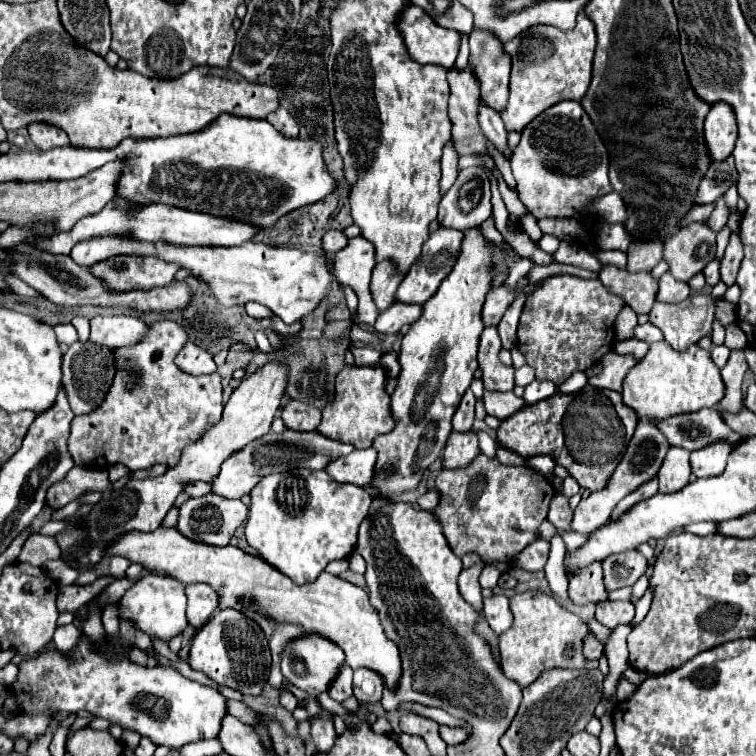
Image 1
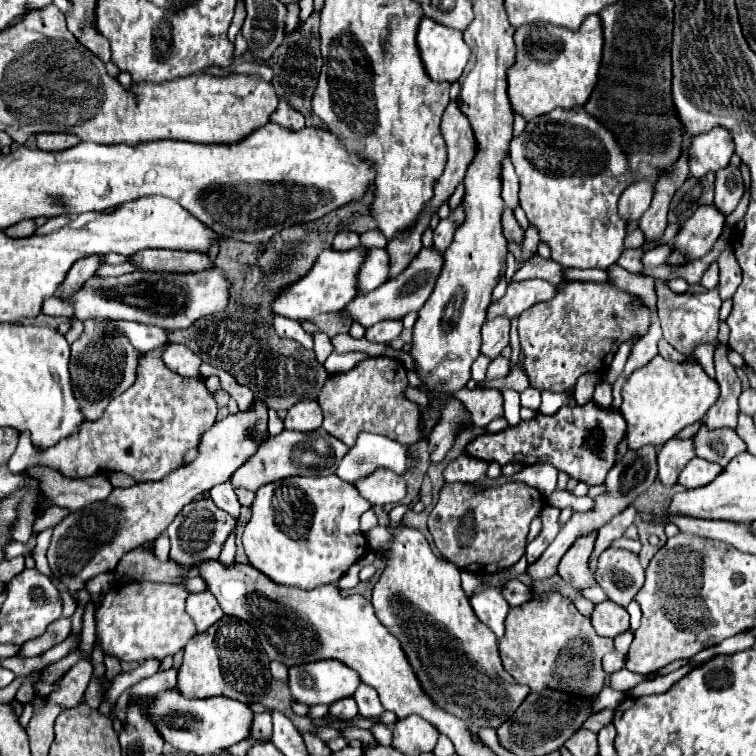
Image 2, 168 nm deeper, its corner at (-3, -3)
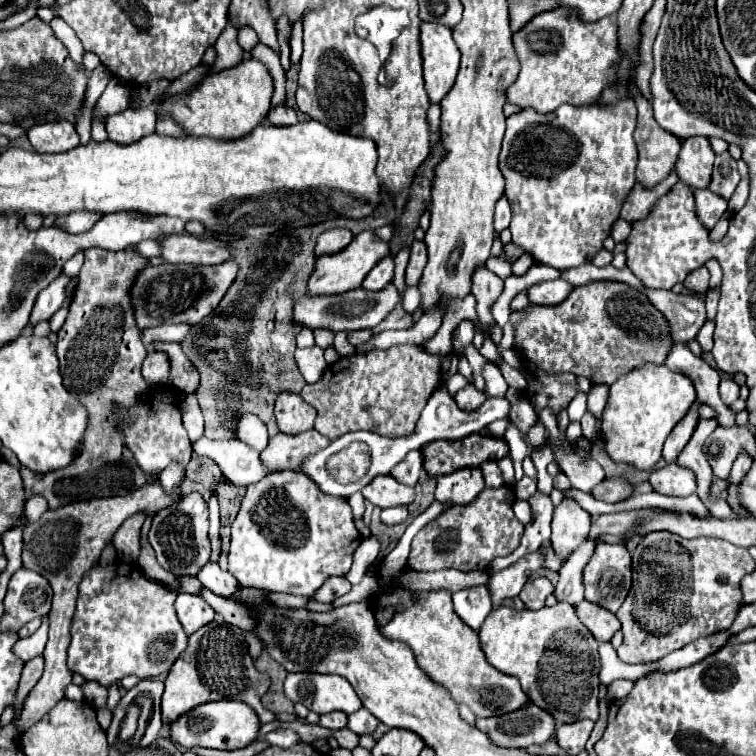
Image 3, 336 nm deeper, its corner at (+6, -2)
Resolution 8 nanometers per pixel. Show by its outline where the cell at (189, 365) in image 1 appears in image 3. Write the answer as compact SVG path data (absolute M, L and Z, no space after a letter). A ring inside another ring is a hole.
M149 352L145 362L143 362L141 374L143 374L143 378L145 378L145 382L149 386L161 386L161 384L165 384L167 378L169 378L167 356L163 352Z

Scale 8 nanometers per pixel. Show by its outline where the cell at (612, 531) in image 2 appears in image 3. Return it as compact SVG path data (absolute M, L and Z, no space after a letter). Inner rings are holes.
M585 540L559 570L559 582L555 584L557 602L569 602L577 606L583 600L583 568L595 550L593 540Z

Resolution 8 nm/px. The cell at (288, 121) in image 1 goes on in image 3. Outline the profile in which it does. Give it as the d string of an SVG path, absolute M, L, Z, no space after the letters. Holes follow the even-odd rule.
M287 104L277 106L275 110L271 110L269 116L267 116L267 120L271 124L275 124L275 126L291 126L291 124L297 124L299 122L297 120L297 112L293 108L289 108Z

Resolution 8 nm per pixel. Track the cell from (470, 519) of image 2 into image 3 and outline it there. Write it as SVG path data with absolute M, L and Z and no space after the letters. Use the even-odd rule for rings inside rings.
M501 486L497 490L485 488L483 494L469 506L451 506L445 512L441 512L433 522L429 522L411 542L411 554L409 554L409 568L413 570L445 570L445 568L457 568L457 570L485 570L489 562L497 556L509 556L521 540L523 524L515 518L513 506L507 502L511 498L511 490L507 486Z

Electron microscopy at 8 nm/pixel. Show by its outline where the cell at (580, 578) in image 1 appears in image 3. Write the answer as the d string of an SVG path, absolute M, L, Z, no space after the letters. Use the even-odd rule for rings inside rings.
M563 498L563 502L555 508L551 520L551 544L555 548L555 554L559 558L569 558L571 552L585 542L589 526L591 516L573 498Z

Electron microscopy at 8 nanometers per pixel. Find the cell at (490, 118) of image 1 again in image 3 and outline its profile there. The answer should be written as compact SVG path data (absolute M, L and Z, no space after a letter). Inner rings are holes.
M503 196L495 208L495 232L503 232L505 228L509 228L509 220L511 220L511 206Z

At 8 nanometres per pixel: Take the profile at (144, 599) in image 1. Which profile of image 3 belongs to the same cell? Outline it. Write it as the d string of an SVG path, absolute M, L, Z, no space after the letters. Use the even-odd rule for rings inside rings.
M119 561L109 562L107 566L101 566L99 562L95 564L93 570L87 570L79 584L79 596L77 596L77 606L75 614L71 620L71 644L67 648L67 666L71 672L81 674L85 680L99 682L101 686L109 688L117 684L125 676L137 676L141 680L155 678L161 674L167 674L171 664L177 660L177 656L187 648L187 634L183 626L179 626L173 602L177 598L177 590L161 586L157 582L151 582L143 578L140 569L135 563ZM157 642L165 642L165 660L155 662L151 660L151 646Z

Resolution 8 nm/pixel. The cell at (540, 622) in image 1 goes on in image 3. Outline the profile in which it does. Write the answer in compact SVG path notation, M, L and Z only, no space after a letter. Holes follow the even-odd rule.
M555 604L551 608L541 610L513 610L501 606L493 610L483 626L479 628L481 650L491 666L499 672L519 678L525 694L543 710L551 712L557 722L577 722L583 718L597 720L599 718L599 650L593 634L581 624L571 604Z

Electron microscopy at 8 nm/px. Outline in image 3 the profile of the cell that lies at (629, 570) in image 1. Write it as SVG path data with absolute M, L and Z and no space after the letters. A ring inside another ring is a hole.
M599 542L583 568L585 600L617 612L631 588L631 554L621 544Z

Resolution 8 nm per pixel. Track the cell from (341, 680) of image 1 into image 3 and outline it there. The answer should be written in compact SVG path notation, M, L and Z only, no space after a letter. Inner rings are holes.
M333 712L333 714L323 714L321 716L321 722L319 722L323 728L329 728L329 730L341 730L347 726L347 716L343 712Z

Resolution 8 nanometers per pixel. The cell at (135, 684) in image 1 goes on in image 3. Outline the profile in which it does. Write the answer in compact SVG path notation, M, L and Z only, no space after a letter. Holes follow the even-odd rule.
M219 700L219 702L207 702L203 706L197 706L189 714L181 716L177 722L169 724L169 730L177 742L181 742L187 748L203 746L203 748L219 748L219 750L237 750L249 746L261 728L261 722L251 710L251 706L235 700Z

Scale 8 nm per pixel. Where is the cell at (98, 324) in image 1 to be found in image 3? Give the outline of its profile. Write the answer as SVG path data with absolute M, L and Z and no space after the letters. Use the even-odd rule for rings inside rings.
M163 324L163 326L155 326L143 332L143 344L149 346L155 340L167 340L167 342L177 342L181 344L183 338L187 336L191 324Z

